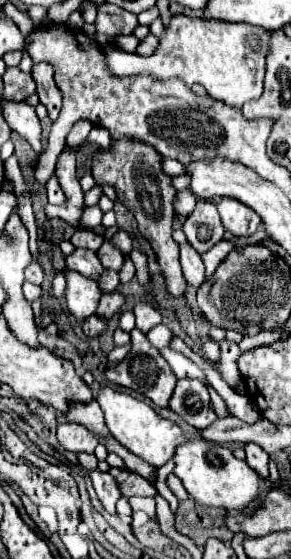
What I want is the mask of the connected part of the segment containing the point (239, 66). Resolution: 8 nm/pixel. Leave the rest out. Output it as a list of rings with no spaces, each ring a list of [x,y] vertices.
[[[173,16],[169,28],[161,36],[161,44],[153,56],[143,58],[124,50],[113,50],[103,46],[109,68],[123,74],[155,74],[161,78],[177,76],[189,86],[201,84],[209,96],[227,102],[229,106],[241,108],[249,100],[257,100],[263,94],[263,76],[269,54],[269,30],[247,24],[225,24],[225,22],[203,22],[201,18]]]

